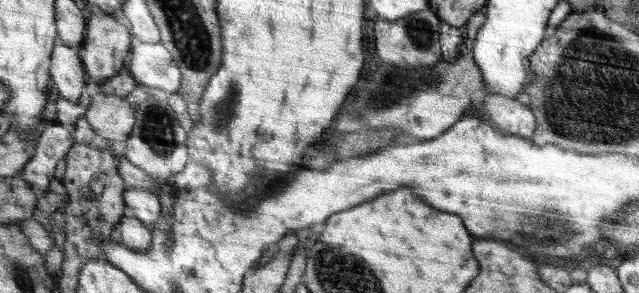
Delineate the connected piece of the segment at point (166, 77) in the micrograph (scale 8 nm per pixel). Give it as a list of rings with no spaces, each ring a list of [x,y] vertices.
[[[141,42],[134,49],[129,65],[131,75],[138,83],[151,90],[176,93],[180,88],[181,70],[161,42]]]

